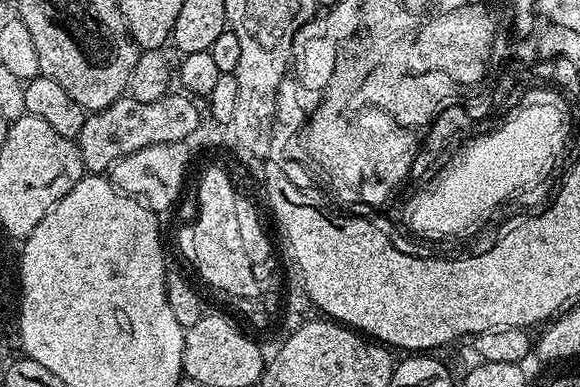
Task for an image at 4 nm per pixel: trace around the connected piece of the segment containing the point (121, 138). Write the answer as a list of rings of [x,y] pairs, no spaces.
[[[171,91],[164,98],[156,98],[156,102],[136,102],[127,94],[116,102],[112,102],[112,106],[108,106],[104,110],[89,113],[84,122],[84,130],[80,130],[80,134],[76,138],[83,169],[90,174],[102,174],[113,168],[120,158],[124,158],[128,154],[136,154],[136,150],[144,150],[144,146],[156,146],[177,140],[189,141],[190,135],[197,128],[200,108],[194,105],[197,103],[189,95],[177,91]]]

